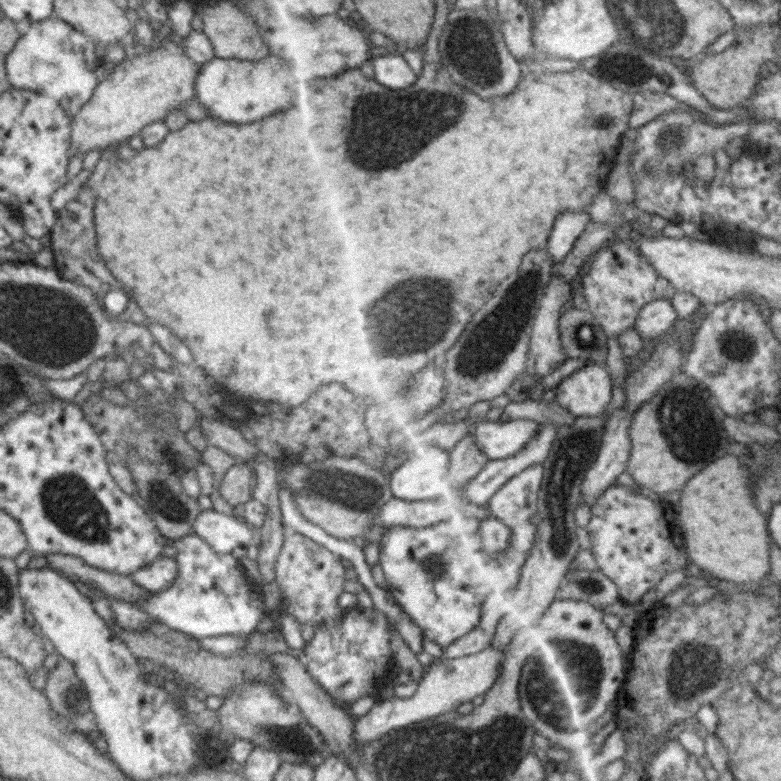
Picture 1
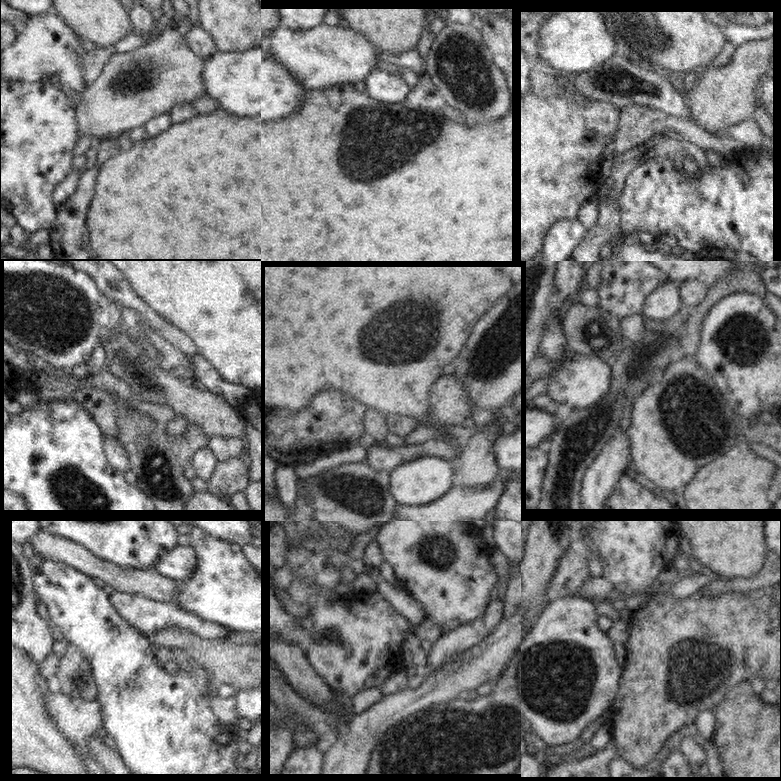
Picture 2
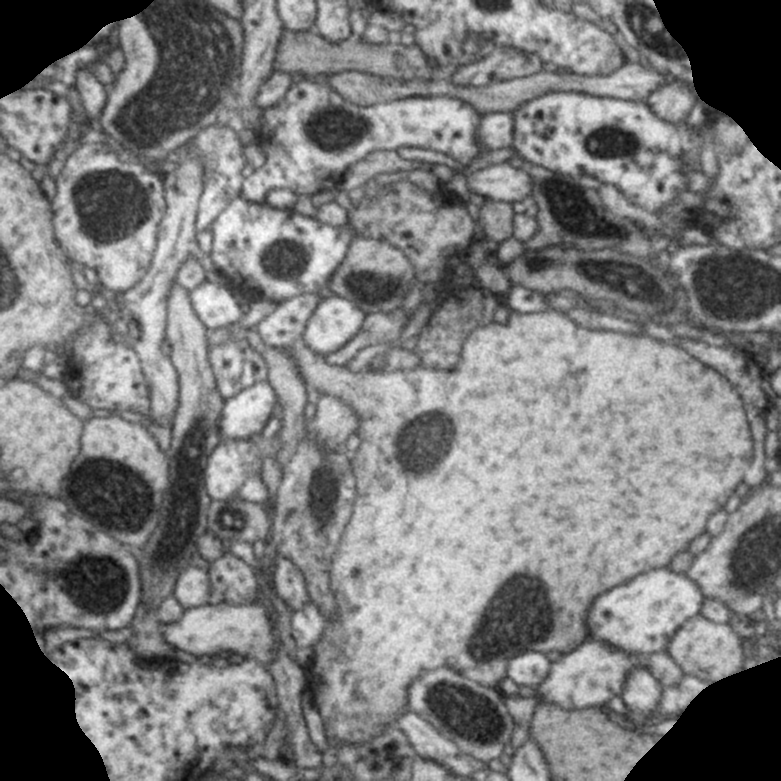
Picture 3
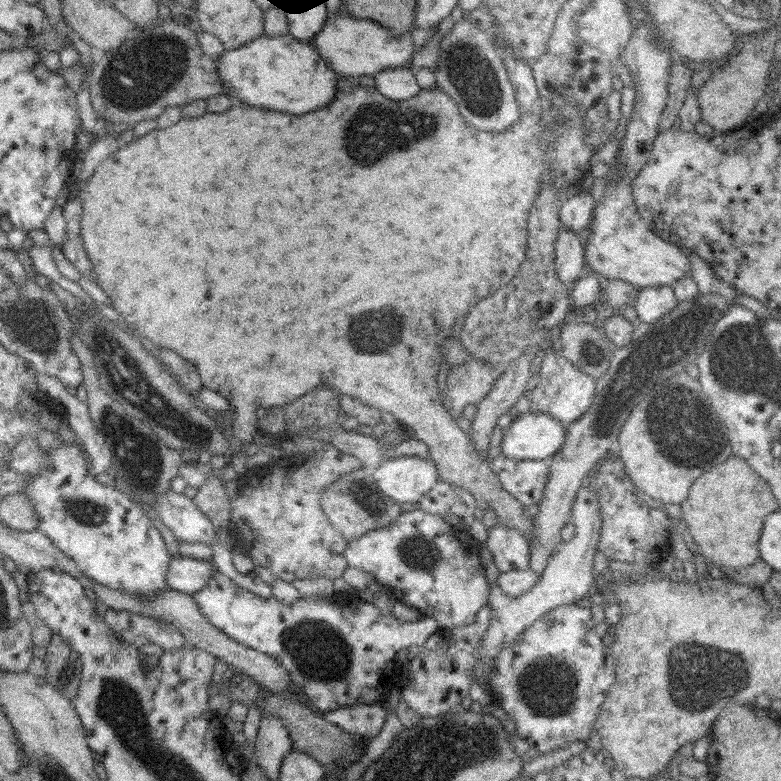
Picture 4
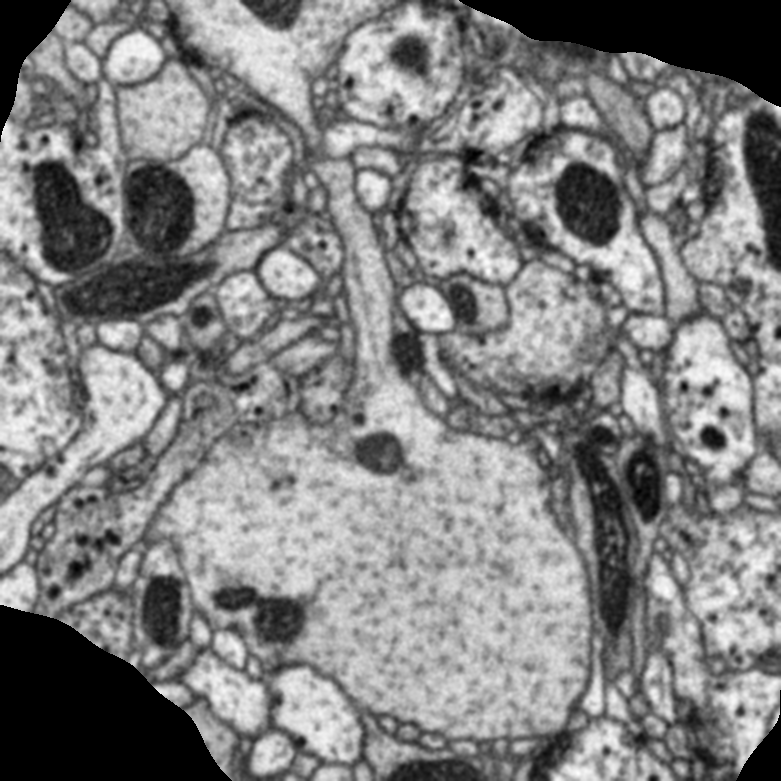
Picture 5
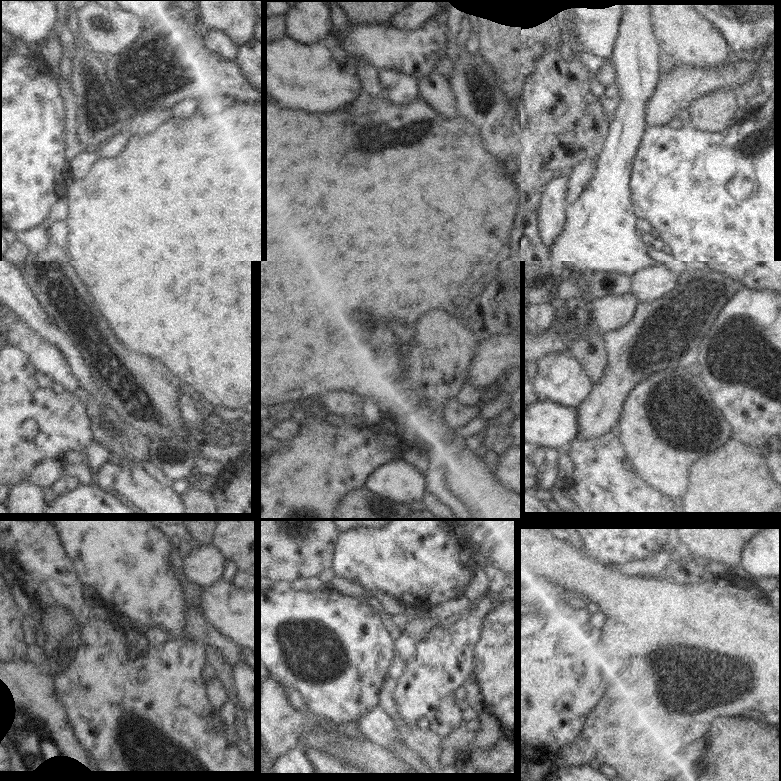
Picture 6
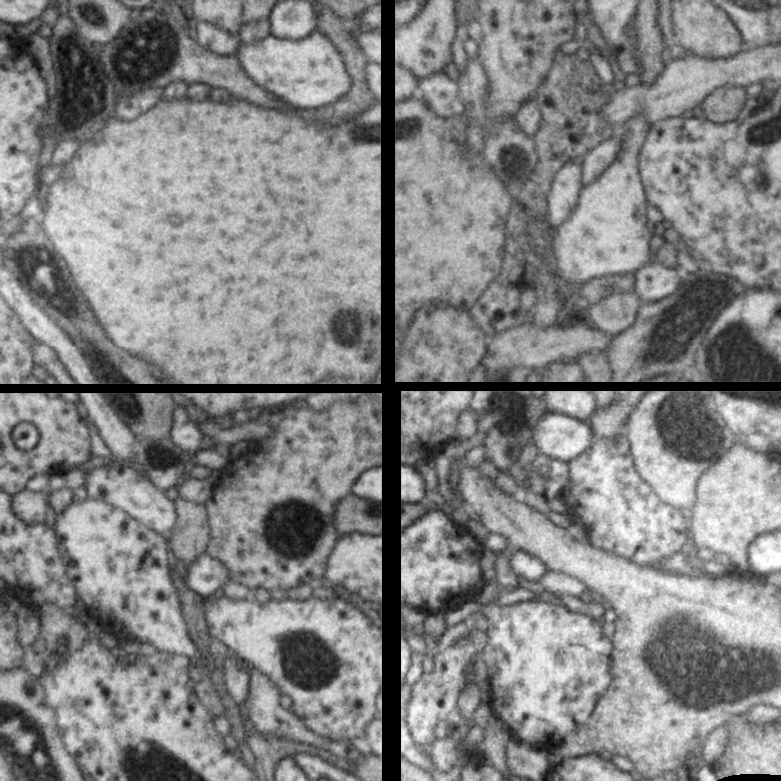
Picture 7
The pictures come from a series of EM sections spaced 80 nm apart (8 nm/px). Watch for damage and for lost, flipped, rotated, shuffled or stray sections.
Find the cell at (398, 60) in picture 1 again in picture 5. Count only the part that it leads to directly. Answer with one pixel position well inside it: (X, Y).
(230, 647)

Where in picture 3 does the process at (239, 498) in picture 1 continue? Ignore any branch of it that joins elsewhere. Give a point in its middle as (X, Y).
(495, 217)

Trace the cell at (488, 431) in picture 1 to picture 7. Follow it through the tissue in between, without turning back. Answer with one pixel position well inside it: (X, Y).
(563, 437)

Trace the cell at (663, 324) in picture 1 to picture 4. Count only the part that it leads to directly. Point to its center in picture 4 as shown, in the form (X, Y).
(652, 304)

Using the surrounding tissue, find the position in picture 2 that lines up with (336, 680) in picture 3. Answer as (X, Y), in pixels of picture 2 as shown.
(564, 171)

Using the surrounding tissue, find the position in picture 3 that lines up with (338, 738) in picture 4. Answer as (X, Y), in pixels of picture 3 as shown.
(276, 58)

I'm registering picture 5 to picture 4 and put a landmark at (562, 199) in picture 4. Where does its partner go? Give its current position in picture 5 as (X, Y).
(145, 467)

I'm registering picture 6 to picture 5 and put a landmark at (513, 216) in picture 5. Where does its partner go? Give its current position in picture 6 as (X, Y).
(370, 598)

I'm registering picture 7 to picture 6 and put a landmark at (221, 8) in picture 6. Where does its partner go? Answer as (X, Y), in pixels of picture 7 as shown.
(212, 4)

